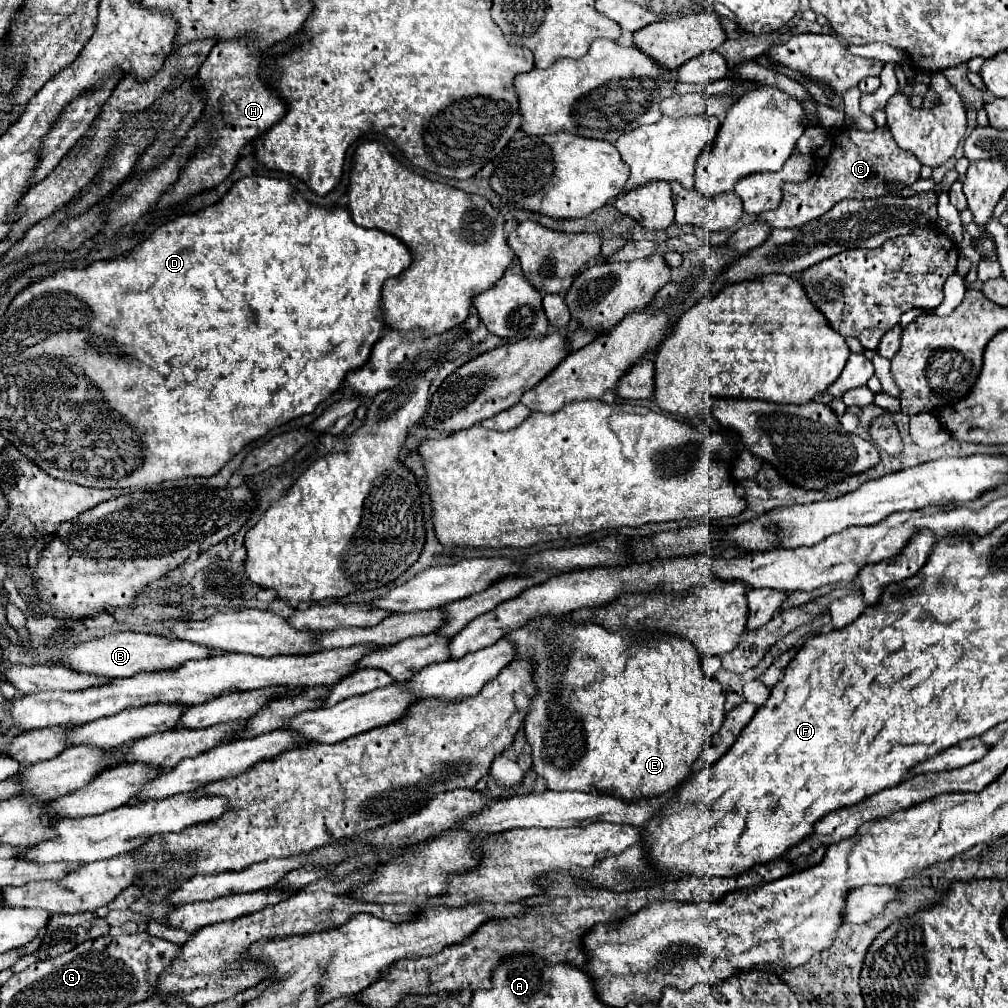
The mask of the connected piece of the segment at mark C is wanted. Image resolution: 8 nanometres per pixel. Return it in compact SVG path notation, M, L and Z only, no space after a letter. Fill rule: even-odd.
M877 127L871 133L859 129L839 129L827 145L817 151L815 171L805 183L785 183L783 201L777 211L761 213L757 219L767 221L771 229L793 229L805 225L843 199L865 199L887 195L887 185L913 185L919 179L921 163L913 153L905 153L891 137L889 127Z

